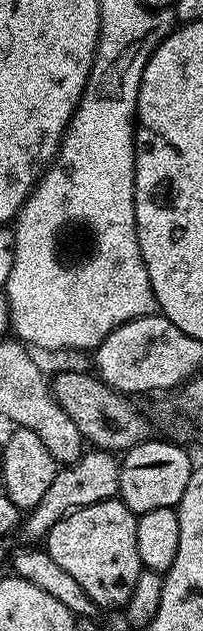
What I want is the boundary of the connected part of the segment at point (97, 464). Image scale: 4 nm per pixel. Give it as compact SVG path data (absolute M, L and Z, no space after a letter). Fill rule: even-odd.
M87 449L77 462L71 462L55 473L48 492L44 492L44 500L40 500L40 504L25 515L20 526L20 534L26 538L45 539L52 524L59 522L65 514L71 514L74 510L91 506L97 502L113 499L118 494L119 484L119 459L108 450Z

